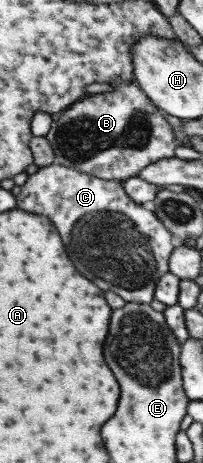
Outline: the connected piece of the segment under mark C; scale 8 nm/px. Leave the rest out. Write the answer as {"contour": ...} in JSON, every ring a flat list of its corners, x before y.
{"contour":[[53,163,39,167,35,174,28,175,17,196,17,208,47,216,57,226,75,268,101,290,111,290,126,302,153,302,157,281,170,271,169,259,174,249,171,245,171,232,153,212,131,200,122,181,103,180]]}

